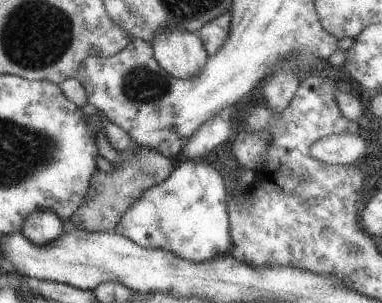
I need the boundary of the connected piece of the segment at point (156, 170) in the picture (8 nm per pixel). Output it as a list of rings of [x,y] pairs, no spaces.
[[[135,144],[132,148],[132,145],[126,151],[117,152],[122,159],[122,163],[111,162],[112,172],[106,173],[98,169],[93,174],[83,204],[79,204],[77,212],[70,219],[76,228],[90,232],[114,233],[119,220],[123,218],[123,214],[129,210],[131,204],[138,200],[149,188],[160,184],[171,175],[176,165],[175,160],[163,156],[155,148],[141,144]]]

